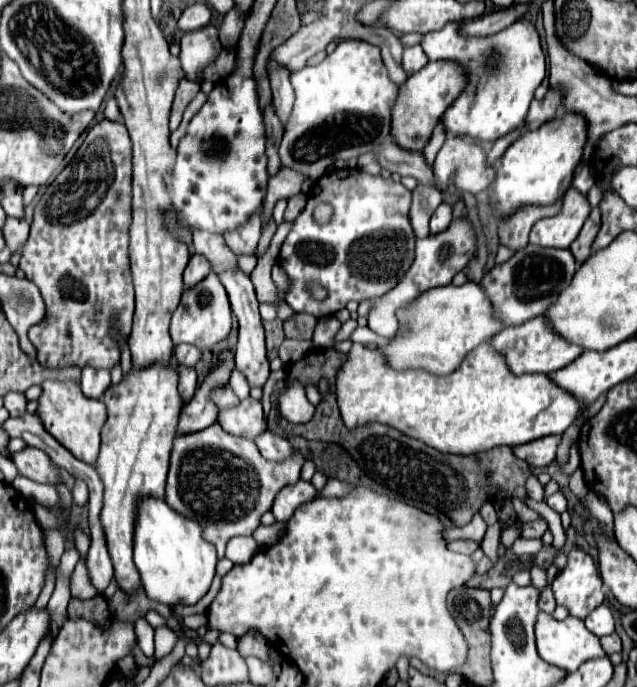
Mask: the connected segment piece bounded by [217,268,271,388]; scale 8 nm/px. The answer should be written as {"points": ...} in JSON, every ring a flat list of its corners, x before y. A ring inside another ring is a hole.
{"points":[[241,268,223,270,217,276,229,294,233,314,237,316,237,322,239,322,239,342,235,346,235,364,239,372,243,372,243,376,247,378,249,388,263,388,271,370,269,370,269,358,267,358,267,348,265,348,263,320,259,316,259,302,255,298,255,288,251,284,251,278]]}

